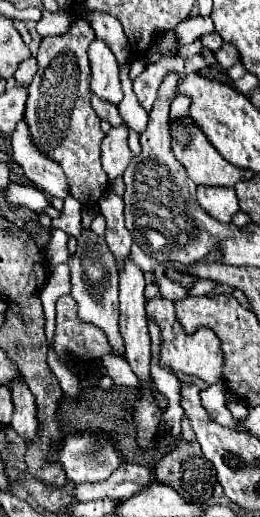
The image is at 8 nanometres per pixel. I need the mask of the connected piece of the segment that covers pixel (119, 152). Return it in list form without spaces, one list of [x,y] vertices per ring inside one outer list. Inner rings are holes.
[[[120,125],[120,127],[112,127],[102,141],[102,165],[110,185],[114,183],[114,179],[122,177],[126,165],[130,165],[132,161],[132,153],[126,139],[128,139],[128,127]]]

